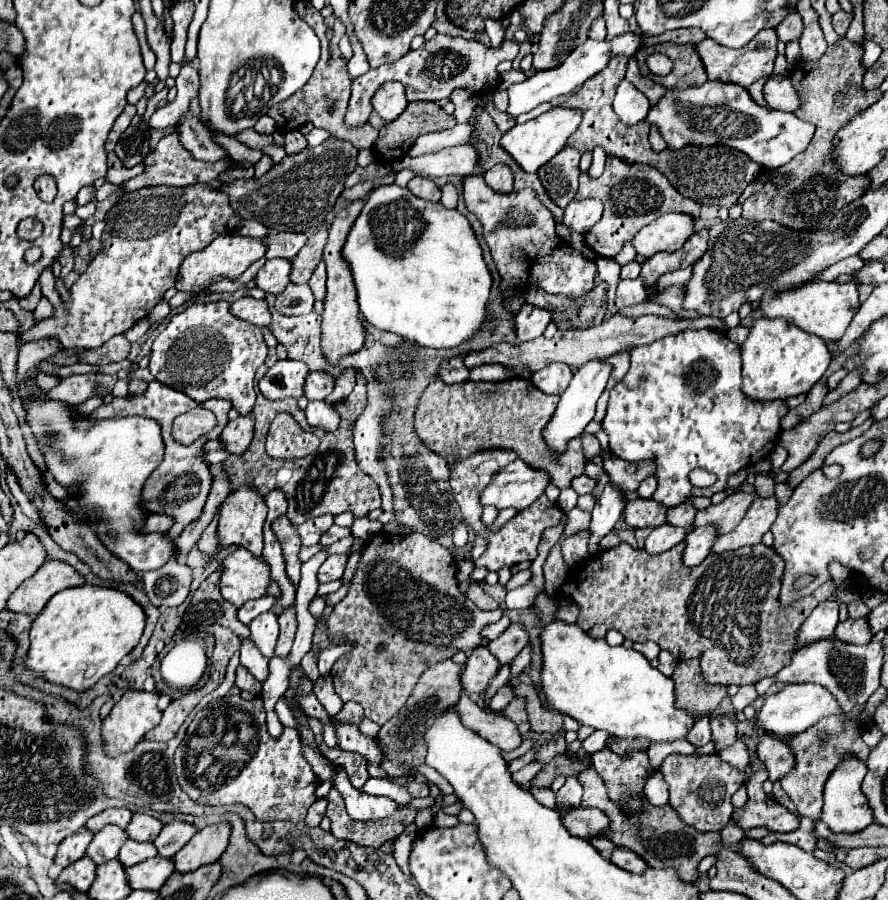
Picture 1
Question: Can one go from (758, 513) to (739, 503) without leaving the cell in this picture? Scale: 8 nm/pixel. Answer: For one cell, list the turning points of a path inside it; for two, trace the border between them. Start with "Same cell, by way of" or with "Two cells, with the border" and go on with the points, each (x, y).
Two cells, with the border (718, 535), (734, 530), (745, 517), (751, 504), (760, 497)

